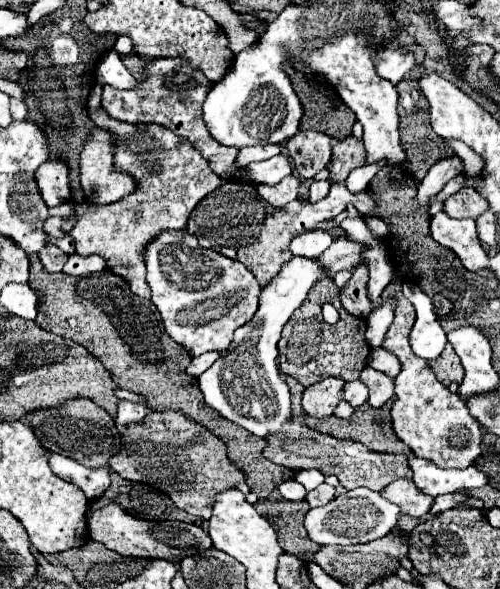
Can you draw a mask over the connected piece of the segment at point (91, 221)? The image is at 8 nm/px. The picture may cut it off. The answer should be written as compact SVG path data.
M89 110L89 118L111 134L115 146L115 170L131 174L131 178L137 182L137 188L115 204L81 206L81 218L71 230L75 252L81 256L103 256L105 268L115 276L127 280L133 294L149 298L145 264L141 262L141 250L145 242L161 230L185 228L185 222L195 204L209 192L213 192L221 184L221 178L209 168L209 162L193 148L187 138L173 134L165 126L159 126L155 122L119 122L115 118L109 118L105 110Z

